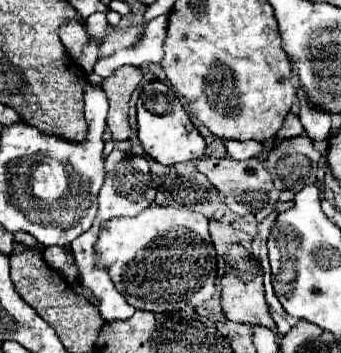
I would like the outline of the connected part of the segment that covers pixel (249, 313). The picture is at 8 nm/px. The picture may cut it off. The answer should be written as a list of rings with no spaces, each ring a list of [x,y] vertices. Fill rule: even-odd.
[[[241,245],[229,247],[229,253],[225,255],[225,277],[221,281],[223,291],[221,291],[221,305],[225,315],[235,321],[235,323],[247,323],[247,325],[261,325],[271,331],[275,331],[275,323],[269,315],[269,307],[265,301],[265,291],[263,291],[263,271],[259,261]]]

